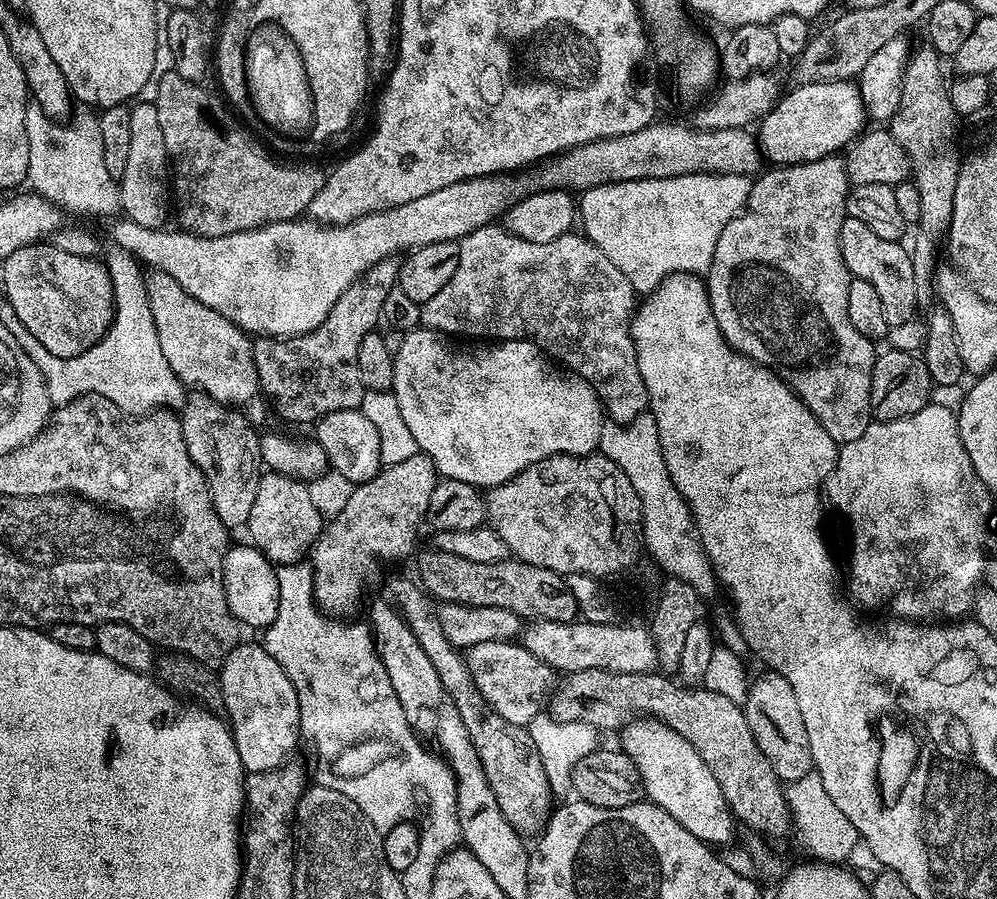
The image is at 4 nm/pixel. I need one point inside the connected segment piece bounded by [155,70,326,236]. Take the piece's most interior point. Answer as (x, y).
(222, 184)

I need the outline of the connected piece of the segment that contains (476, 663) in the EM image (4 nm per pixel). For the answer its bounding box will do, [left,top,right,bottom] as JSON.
[464,641,554,726]

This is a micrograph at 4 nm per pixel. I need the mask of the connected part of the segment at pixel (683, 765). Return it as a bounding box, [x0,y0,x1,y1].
[619,718,734,846]

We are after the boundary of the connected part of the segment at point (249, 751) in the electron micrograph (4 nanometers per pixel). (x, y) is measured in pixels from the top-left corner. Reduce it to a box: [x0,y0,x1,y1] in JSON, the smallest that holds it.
[218,642,300,773]

